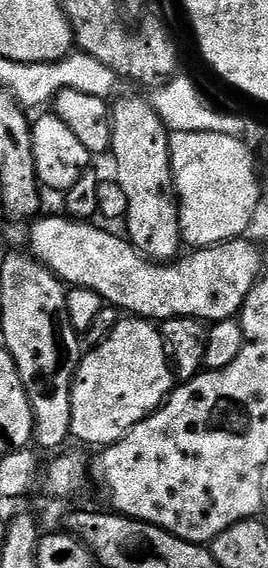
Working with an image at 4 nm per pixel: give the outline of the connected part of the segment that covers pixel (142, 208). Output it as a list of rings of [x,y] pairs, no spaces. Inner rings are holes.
[[[117,98],[110,107],[112,112],[110,159],[116,162],[114,182],[122,185],[122,190],[126,193],[128,206],[126,238],[146,259],[170,263],[181,254],[180,247],[182,248],[180,204],[176,198],[176,186],[172,184],[170,165],[168,144],[170,132],[158,117],[151,102],[145,98],[119,99]]]

